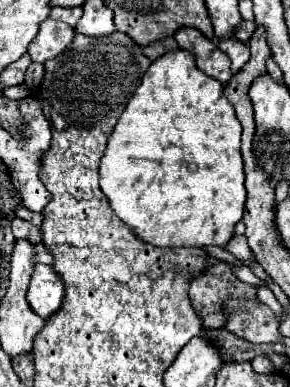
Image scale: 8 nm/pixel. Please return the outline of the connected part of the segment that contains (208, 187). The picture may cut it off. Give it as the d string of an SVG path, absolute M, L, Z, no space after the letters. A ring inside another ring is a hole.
M186 50L168 52L168 54L164 54L162 58L158 58L156 62L150 64L140 86L136 88L126 110L122 112L118 124L114 126L110 140L106 144L106 150L102 154L102 160L100 160L100 188L106 194L116 216L124 224L128 224L132 228L132 232L136 236L140 236L140 240L144 240L152 246L164 246L164 248L174 248L174 246L200 246L200 248L204 248L204 246L224 246L234 236L234 226L236 226L238 220L242 220L244 204L246 204L244 168L242 168L242 156L240 156L240 134L242 134L242 126L240 126L240 122L234 114L232 104L224 96L224 86L218 80L208 78L204 72L200 72L196 68L192 54L188 54Z

